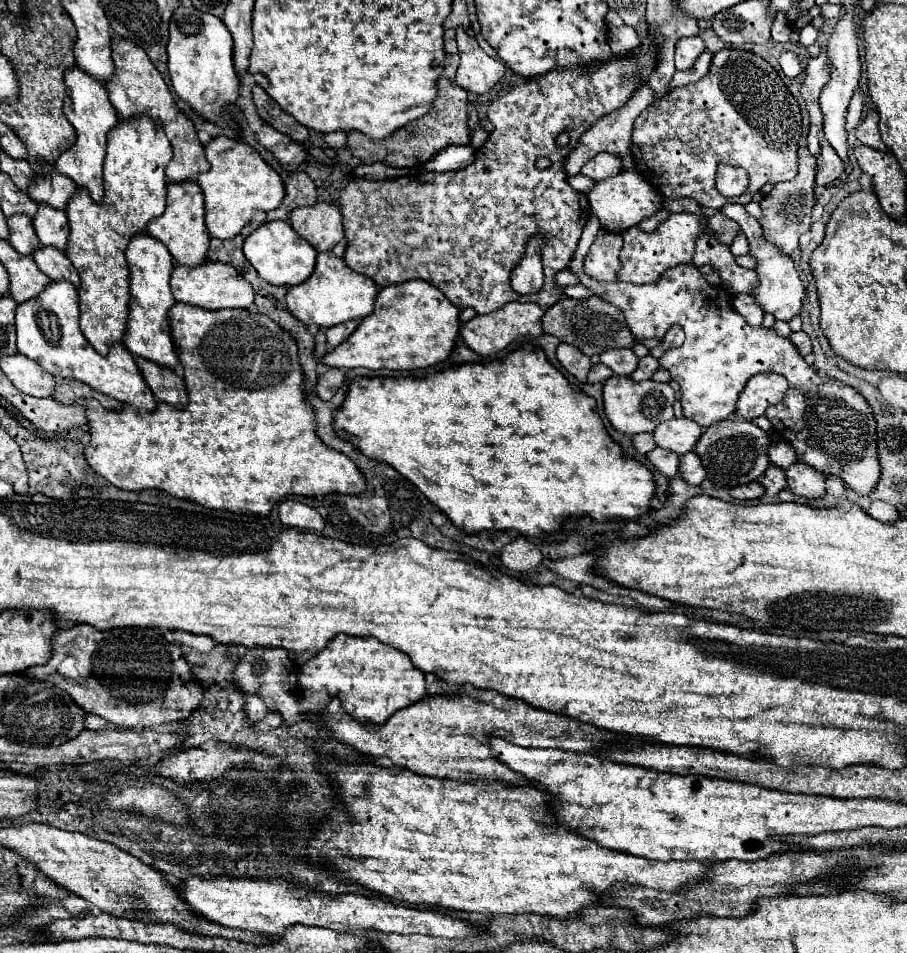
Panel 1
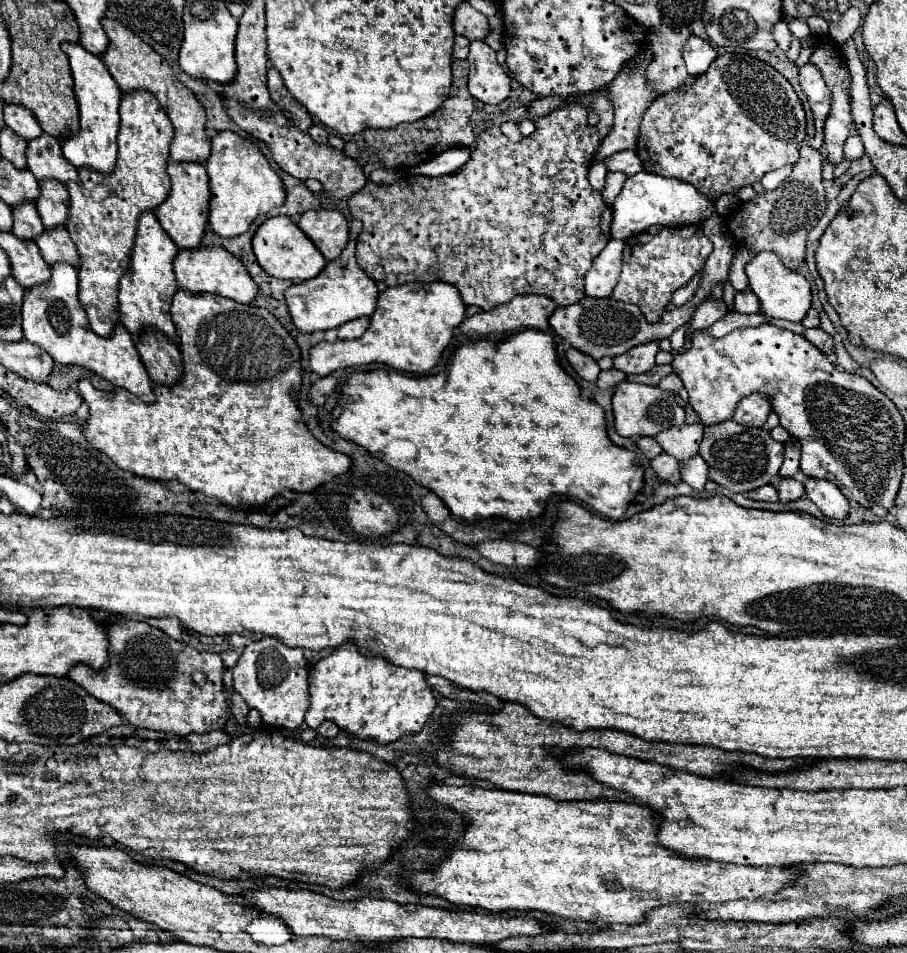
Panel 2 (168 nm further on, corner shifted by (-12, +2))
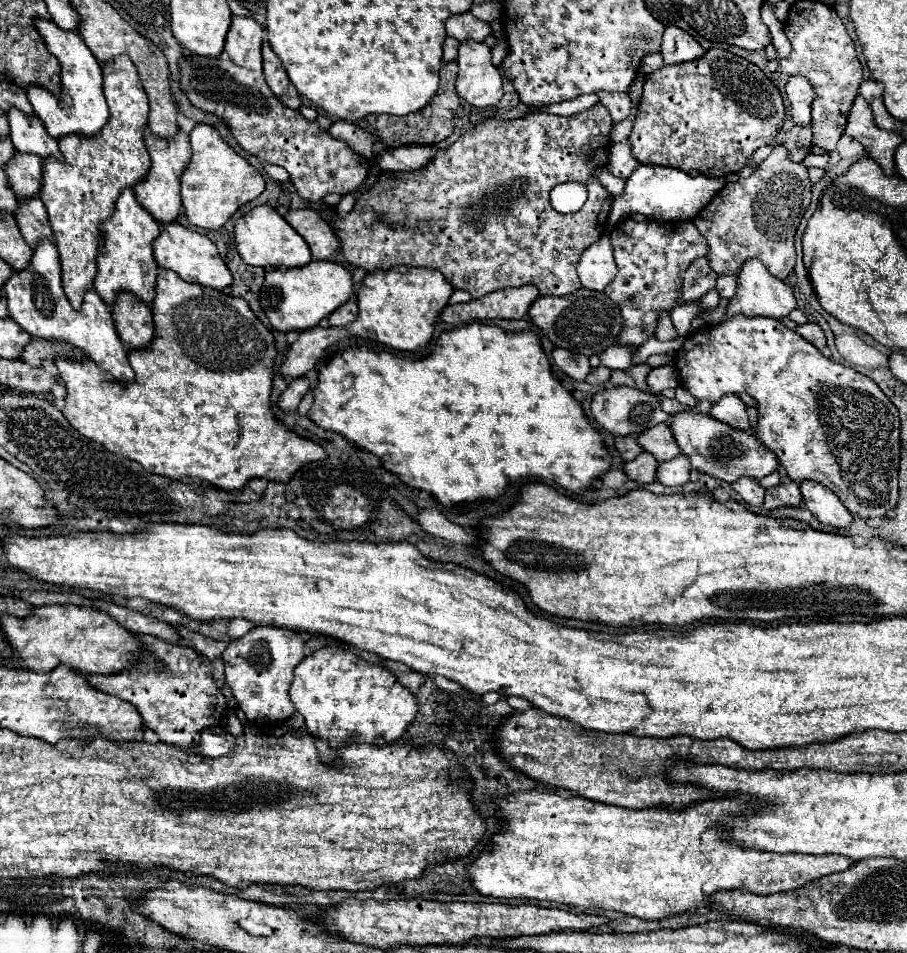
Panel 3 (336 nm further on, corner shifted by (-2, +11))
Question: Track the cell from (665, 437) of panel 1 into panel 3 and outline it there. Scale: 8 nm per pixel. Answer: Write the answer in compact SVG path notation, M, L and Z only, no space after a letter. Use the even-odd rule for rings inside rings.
M657 424L655 428L645 430L643 434L639 434L637 442L643 446L645 452L655 454L657 462L665 462L679 456L679 446L675 442L675 436L671 434L669 424Z

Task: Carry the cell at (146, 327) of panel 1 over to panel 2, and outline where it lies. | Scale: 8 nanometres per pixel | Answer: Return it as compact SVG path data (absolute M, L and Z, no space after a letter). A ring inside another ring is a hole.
M151 211L141 213L137 219L137 235L131 253L131 265L121 277L119 283L119 319L125 329L137 337L145 327L157 327L169 339L175 339L175 325L169 315L171 299L177 291L175 273L173 273L173 259L177 255L177 245L167 237L167 233L159 227L159 221Z

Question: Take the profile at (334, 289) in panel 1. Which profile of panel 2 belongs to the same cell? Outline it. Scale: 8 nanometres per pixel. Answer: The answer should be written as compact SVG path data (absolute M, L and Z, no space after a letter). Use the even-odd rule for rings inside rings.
M349 237L347 247L343 253L329 261L325 269L303 283L293 283L285 291L285 303L289 307L289 315L297 331L301 333L313 333L313 331L327 331L327 329L337 329L347 321L353 321L363 315L373 315L375 303L377 303L377 287L375 281L357 267L355 261L355 239Z

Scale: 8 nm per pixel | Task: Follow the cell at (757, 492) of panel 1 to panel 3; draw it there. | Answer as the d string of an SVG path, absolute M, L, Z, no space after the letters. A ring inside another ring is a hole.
M739 478L737 482L733 482L733 490L749 504L753 506L761 506L763 504L763 496L765 496L765 488L753 480L753 478Z

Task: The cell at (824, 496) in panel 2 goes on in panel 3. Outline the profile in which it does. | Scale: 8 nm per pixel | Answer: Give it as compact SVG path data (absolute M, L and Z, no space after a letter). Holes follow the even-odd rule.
M801 482L801 494L805 506L819 522L833 528L847 528L851 524L853 516L839 502L839 496L835 496L833 490L827 490L827 486L819 486L819 482Z

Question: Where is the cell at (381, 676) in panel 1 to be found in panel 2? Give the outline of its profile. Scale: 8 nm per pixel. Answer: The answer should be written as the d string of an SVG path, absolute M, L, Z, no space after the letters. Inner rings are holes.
M345 643L343 647L335 649L329 657L321 659L319 663L311 667L307 693L309 693L309 709L305 713L305 721L309 727L315 729L323 721L333 721L339 729L351 733L353 737L371 739L379 745L387 745L405 735L419 733L437 705L433 691L425 683L425 673L415 671L415 669L397 667L381 657L365 657L361 655L355 643Z

